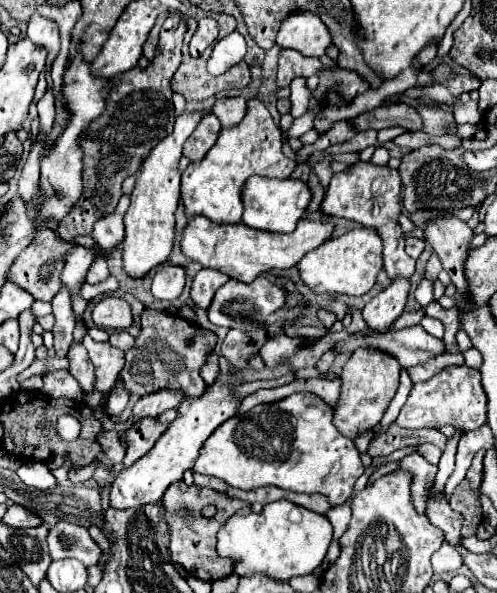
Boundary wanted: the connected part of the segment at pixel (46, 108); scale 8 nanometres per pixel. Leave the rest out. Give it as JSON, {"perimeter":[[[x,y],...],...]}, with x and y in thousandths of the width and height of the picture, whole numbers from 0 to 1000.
{"perimeter":[[[95,153],[87,160],[87,167],[74,174],[74,187],[78,187],[78,204],[82,204],[82,221],[99,224],[107,201],[111,201],[111,157]]]}

